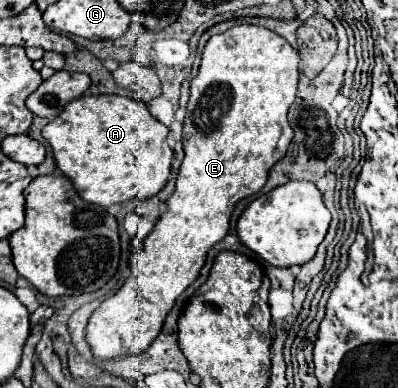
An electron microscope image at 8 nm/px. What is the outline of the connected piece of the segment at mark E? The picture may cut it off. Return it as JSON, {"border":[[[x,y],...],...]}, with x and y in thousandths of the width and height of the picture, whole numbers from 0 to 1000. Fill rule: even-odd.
{"border":[[[595,64],[520,106],[500,188],[480,204],[480,250],[460,317],[460,420],[445,451],[445,482],[420,513],[420,544],[394,564],[384,595],[329,662],[329,714],[304,745],[269,765],[224,817],[214,874],[244,925],[329,920],[369,905],[399,863],[440,771],[500,714],[520,647],[575,595],[575,564],[590,528],[646,497],[676,451],[676,436],[721,394],[736,332],[721,312],[721,281],[741,260],[751,198],[751,142],[696,85],[646,64]]]}

